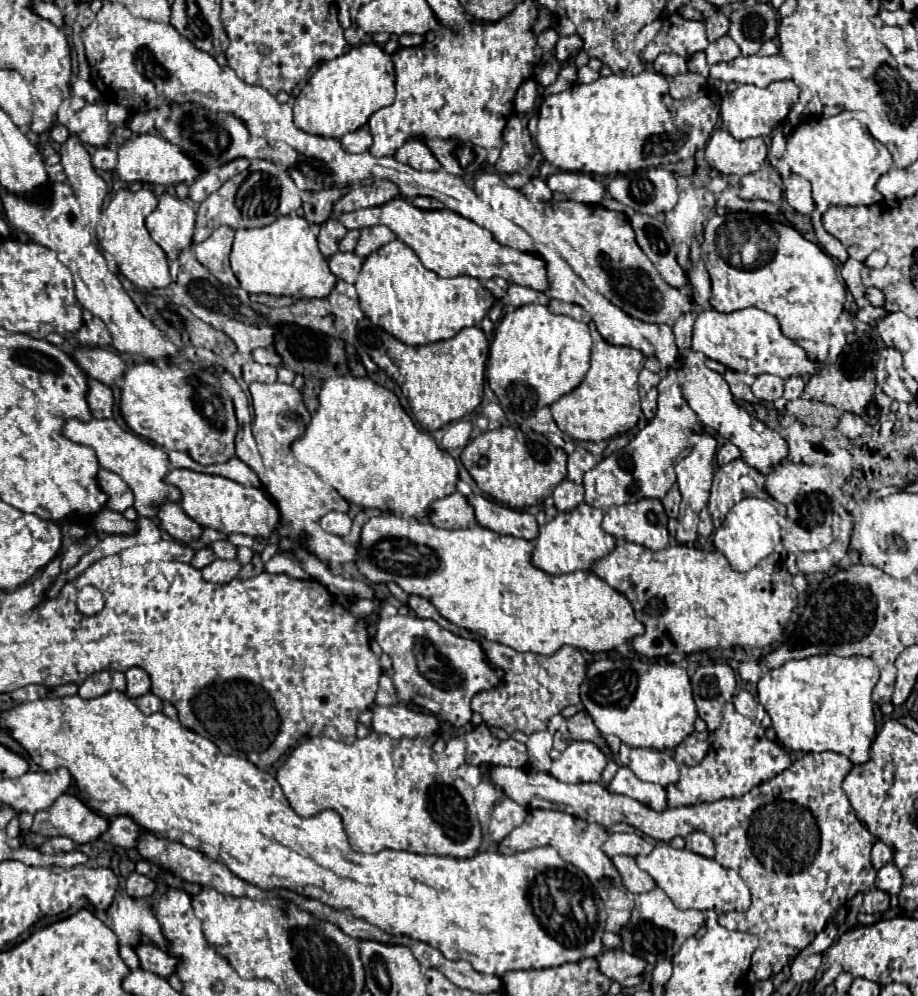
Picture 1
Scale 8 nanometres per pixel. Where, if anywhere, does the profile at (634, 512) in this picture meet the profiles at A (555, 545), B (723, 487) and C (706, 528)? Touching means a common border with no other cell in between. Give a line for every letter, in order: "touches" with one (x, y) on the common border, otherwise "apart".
A: touches (605, 530)
B: apart
C: apart

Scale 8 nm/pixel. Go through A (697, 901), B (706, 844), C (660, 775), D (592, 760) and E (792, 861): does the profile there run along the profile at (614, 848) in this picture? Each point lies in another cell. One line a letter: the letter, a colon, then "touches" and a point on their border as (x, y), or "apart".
A: touches (645, 854)
B: apart
C: apart
D: apart
E: touches (645, 836)

